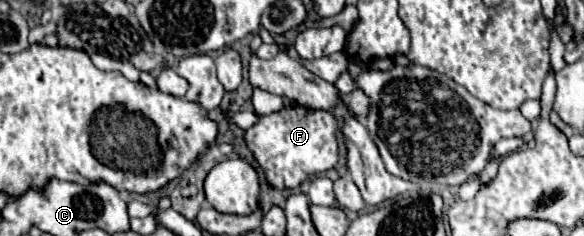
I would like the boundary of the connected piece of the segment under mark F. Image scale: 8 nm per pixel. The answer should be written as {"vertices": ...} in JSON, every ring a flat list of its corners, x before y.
{"vertices":[[290,106,270,116,260,116,260,122,246,130,246,144,266,170,268,182,276,188,298,188,308,176,326,172,338,162,336,120,324,110]]}

